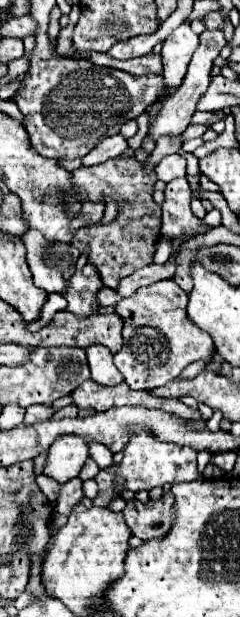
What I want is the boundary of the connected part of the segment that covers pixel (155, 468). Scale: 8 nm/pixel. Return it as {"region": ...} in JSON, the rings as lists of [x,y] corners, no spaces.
{"region":[[[138,429],[126,449],[124,449],[124,459],[120,465],[112,465],[108,469],[102,469],[94,479],[100,487],[98,497],[94,499],[94,505],[98,507],[106,507],[112,497],[116,497],[118,493],[112,489],[112,481],[116,477],[124,477],[126,479],[126,489],[130,491],[140,491],[140,489],[154,489],[154,487],[162,487],[162,485],[174,485],[174,483],[184,483],[184,481],[196,481],[198,479],[198,469],[196,469],[196,451],[190,447],[176,447],[172,443],[164,443],[160,439],[156,439],[152,433]]]}

